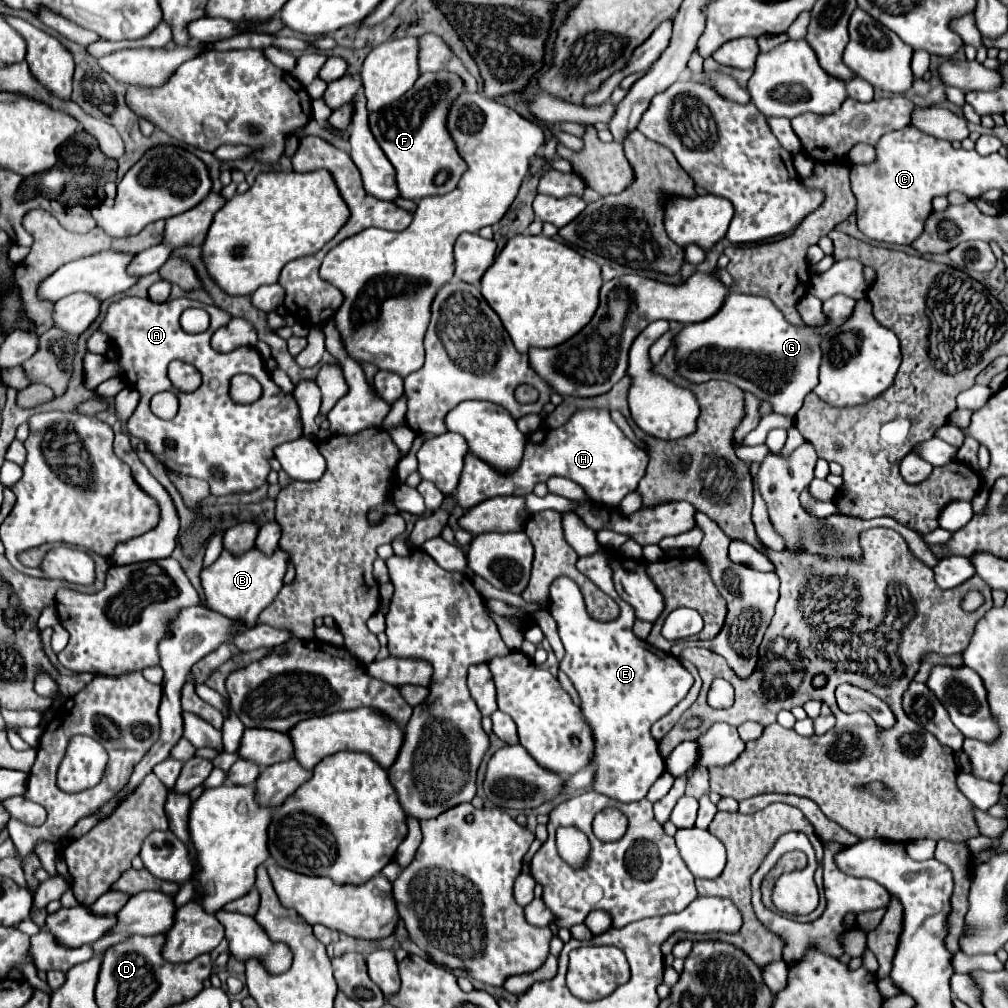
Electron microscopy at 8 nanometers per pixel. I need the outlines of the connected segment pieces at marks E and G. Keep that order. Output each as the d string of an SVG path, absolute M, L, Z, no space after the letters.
M597 552L589 558L577 560L577 570L585 574L591 582L597 582L597 586L609 594L621 608L621 614L613 622L597 622L585 612L583 596L579 586L571 578L557 578L551 584L551 602L549 612L557 622L557 632L561 636L561 642L565 646L565 656L559 662L559 668L571 678L573 686L577 688L581 696L581 710L587 718L587 722L593 728L595 734L595 758L593 768L597 772L595 776L595 790L615 798L619 802L637 802L645 798L653 782L665 772L665 762L657 750L657 742L651 736L651 726L671 712L671 708L685 698L693 684L693 676L683 668L683 664L673 658L671 654L663 650L655 650L651 644L645 644L645 640L639 640L633 634L633 622L635 622L635 610L625 600L619 598L619 594L613 588L613 578L609 570L609 556L603 552Z
M731 292L725 300L725 306L717 312L717 316L689 324L685 326L677 338L677 366L679 374L691 382L707 382L707 380L725 380L735 386L739 386L745 392L755 394L759 400L769 402L775 414L783 416L795 416L795 412L803 406L803 398L817 386L817 370L821 362L821 340L835 328L839 328L855 308L855 300L845 296L845 294L835 294L829 300L823 302L823 314L827 316L827 324L819 328L811 326L793 326L787 322L781 314L781 310L763 296L753 296L753 294L741 294L741 292Z

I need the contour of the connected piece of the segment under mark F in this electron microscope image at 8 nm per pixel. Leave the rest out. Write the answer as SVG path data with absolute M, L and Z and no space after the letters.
M447 70L427 72L419 76L409 94L403 94L393 104L369 114L369 128L397 170L397 186L403 198L419 202L425 196L447 194L455 190L459 178L467 170L467 164L447 130L449 108L463 88L465 84L457 74Z

